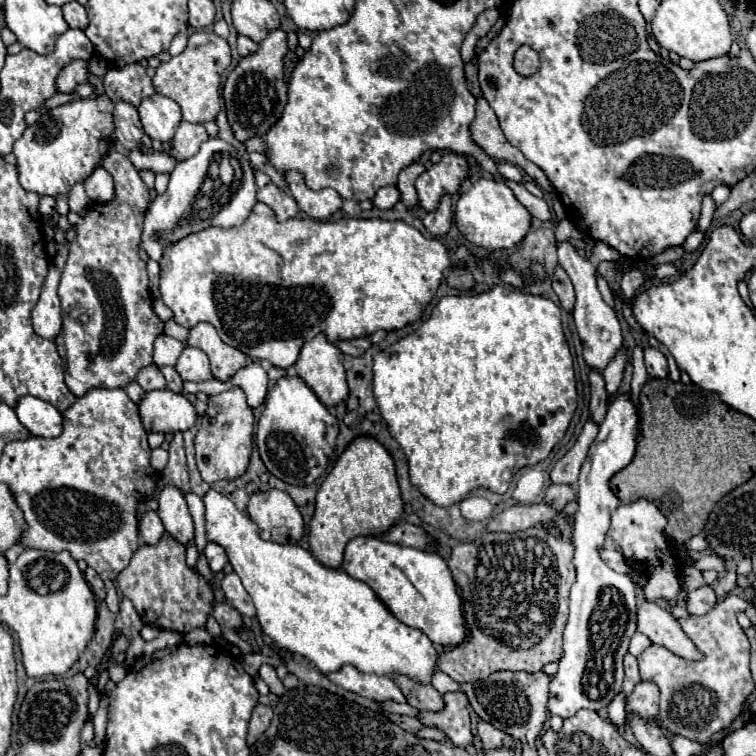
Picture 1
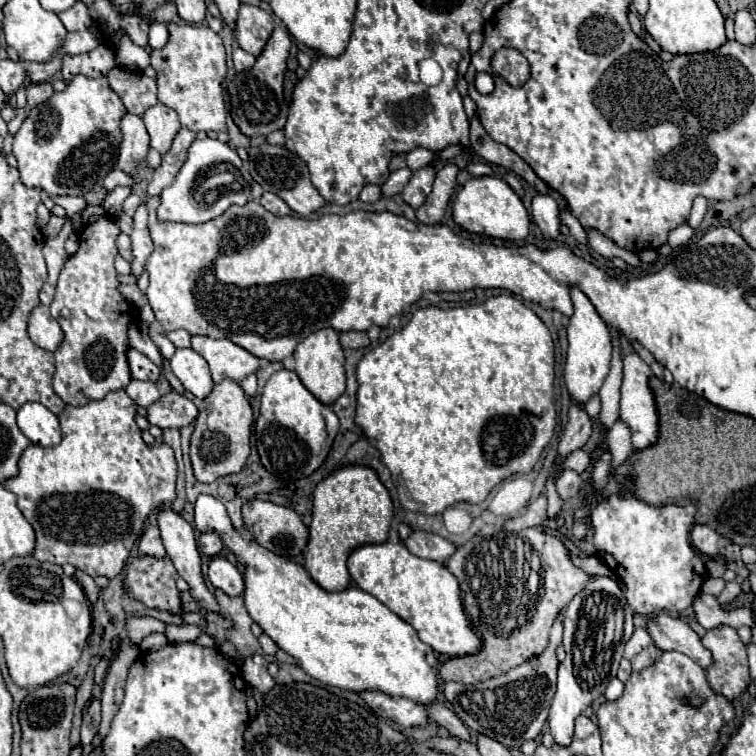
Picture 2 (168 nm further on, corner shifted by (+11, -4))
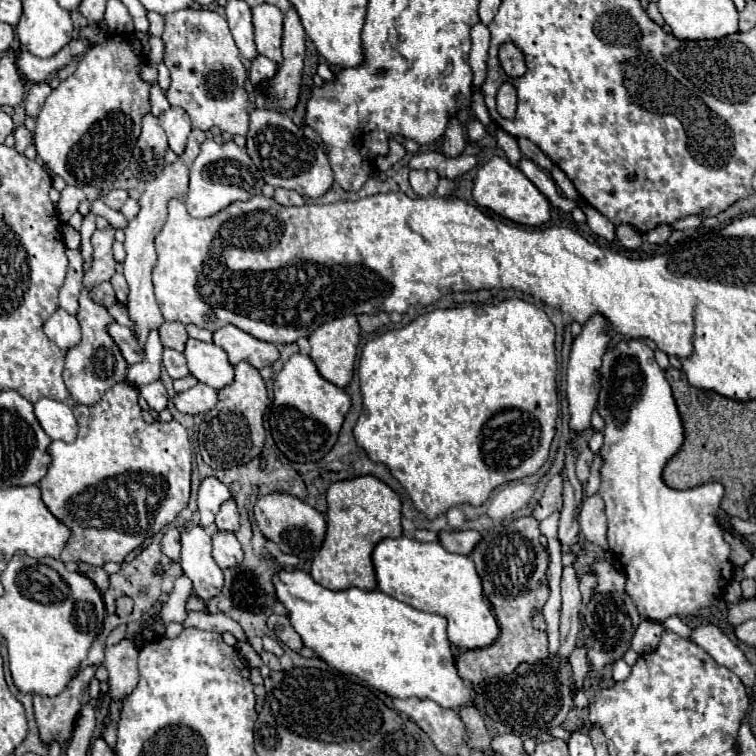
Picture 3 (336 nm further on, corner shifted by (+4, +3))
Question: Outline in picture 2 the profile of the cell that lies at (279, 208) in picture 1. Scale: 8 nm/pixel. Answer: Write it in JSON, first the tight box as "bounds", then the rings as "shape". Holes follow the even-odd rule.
{"bounds":[259,193,293,217],"shape":[[[263,193],[261,199],[259,199],[259,203],[261,203],[269,213],[273,213],[273,215],[277,215],[277,217],[285,217],[285,215],[291,215],[291,213],[293,213],[293,211],[289,209],[289,205],[287,205],[281,197],[277,197],[275,193]]]}

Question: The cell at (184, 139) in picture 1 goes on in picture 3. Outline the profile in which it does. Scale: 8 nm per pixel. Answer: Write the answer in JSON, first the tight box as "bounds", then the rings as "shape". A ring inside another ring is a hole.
{"bounds":[124,130,206,348],"shape":[[[192,130],[188,136],[188,144],[184,154],[174,162],[168,164],[164,168],[164,172],[160,176],[156,176],[154,182],[148,182],[144,186],[144,192],[140,196],[140,212],[136,218],[132,218],[126,226],[126,240],[124,240],[124,250],[126,250],[126,260],[124,260],[124,276],[128,280],[128,298],[126,298],[126,310],[130,320],[134,322],[134,336],[138,338],[138,344],[144,348],[146,338],[152,330],[156,330],[160,326],[160,322],[164,322],[160,308],[156,304],[154,298],[154,288],[152,288],[152,268],[156,264],[156,250],[154,250],[154,238],[160,232],[160,226],[164,226],[166,216],[168,216],[168,200],[172,198],[184,198],[188,192],[188,174],[190,174],[190,166],[196,160],[202,142],[206,140],[206,134],[202,130]]]}

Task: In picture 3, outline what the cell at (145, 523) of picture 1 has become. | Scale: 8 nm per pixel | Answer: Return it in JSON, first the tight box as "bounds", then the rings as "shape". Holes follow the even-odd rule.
{"bounds":[162,528,180,560],"shape":[[[170,528],[164,538],[162,538],[162,552],[172,558],[178,560],[180,558],[180,532],[176,528]]]}

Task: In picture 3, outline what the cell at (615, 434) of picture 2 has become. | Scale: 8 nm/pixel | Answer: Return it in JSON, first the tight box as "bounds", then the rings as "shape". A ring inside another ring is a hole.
{"bounds":[578,496,608,550],"shape":[[[600,496],[584,498],[578,520],[580,520],[580,530],[582,530],[584,538],[588,542],[600,546],[602,550],[608,550],[608,538],[606,538],[608,520],[604,514],[604,500]]]}

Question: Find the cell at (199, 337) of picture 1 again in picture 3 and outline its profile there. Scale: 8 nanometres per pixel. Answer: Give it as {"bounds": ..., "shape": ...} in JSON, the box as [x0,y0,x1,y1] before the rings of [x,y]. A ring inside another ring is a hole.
{"bounds":[214,324,280,370],"shape":[[[230,324],[222,326],[220,330],[214,332],[214,344],[226,350],[232,364],[238,364],[244,360],[244,362],[256,366],[258,370],[264,366],[272,366],[272,362],[276,362],[280,358],[276,344],[258,340],[258,338],[250,336],[248,332],[240,330],[236,326],[230,326]]]}

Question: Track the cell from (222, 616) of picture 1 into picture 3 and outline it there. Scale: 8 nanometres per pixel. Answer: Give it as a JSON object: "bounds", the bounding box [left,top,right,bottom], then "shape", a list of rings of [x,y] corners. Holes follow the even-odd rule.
{"bounds":[180,526,224,602],"shape":[[[194,526],[182,532],[180,566],[184,574],[192,580],[194,594],[200,598],[206,598],[204,602],[220,594],[224,576],[220,566],[212,558],[212,540],[204,528]]]}

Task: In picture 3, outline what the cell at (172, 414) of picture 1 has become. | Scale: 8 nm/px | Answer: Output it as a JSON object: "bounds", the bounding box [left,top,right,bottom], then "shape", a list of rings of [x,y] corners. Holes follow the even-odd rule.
{"bounds":[174,382,218,414],"shape":[[[198,382],[190,390],[178,394],[174,398],[176,408],[184,414],[204,414],[204,412],[212,410],[216,406],[216,402],[218,402],[218,390],[214,390],[202,382]]]}

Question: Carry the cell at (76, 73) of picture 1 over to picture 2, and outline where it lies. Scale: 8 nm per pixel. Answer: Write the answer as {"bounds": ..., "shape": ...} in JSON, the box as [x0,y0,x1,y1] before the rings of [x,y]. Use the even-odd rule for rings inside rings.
{"bounds":[27,81,53,107],"shape":[[[49,81],[47,83],[37,83],[37,85],[31,85],[27,89],[27,103],[31,107],[35,107],[39,103],[45,103],[51,95],[53,95],[53,85]]]}

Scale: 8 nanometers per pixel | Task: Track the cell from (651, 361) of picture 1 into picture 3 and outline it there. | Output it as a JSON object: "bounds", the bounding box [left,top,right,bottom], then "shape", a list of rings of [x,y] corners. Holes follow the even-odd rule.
{"bounds":[596,340,734,622],"shape":[[[620,340],[614,348],[606,350],[600,366],[600,396],[596,410],[604,420],[604,446],[598,450],[602,458],[602,484],[598,494],[606,502],[610,548],[626,572],[626,594],[646,620],[662,622],[672,614],[684,620],[716,620],[712,612],[714,602],[724,594],[734,576],[730,544],[724,540],[724,512],[720,508],[724,486],[711,482],[690,490],[674,490],[662,480],[664,466],[684,442],[684,424],[666,376],[656,364],[654,352],[642,340]]]}

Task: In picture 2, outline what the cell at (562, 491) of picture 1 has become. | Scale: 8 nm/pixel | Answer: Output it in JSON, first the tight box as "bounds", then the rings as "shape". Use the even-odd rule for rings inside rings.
{"bounds":[557,471,583,501],"shape":[[[565,471],[557,479],[557,493],[563,501],[567,501],[567,499],[573,499],[579,495],[581,485],[583,485],[583,479],[575,471]]]}

